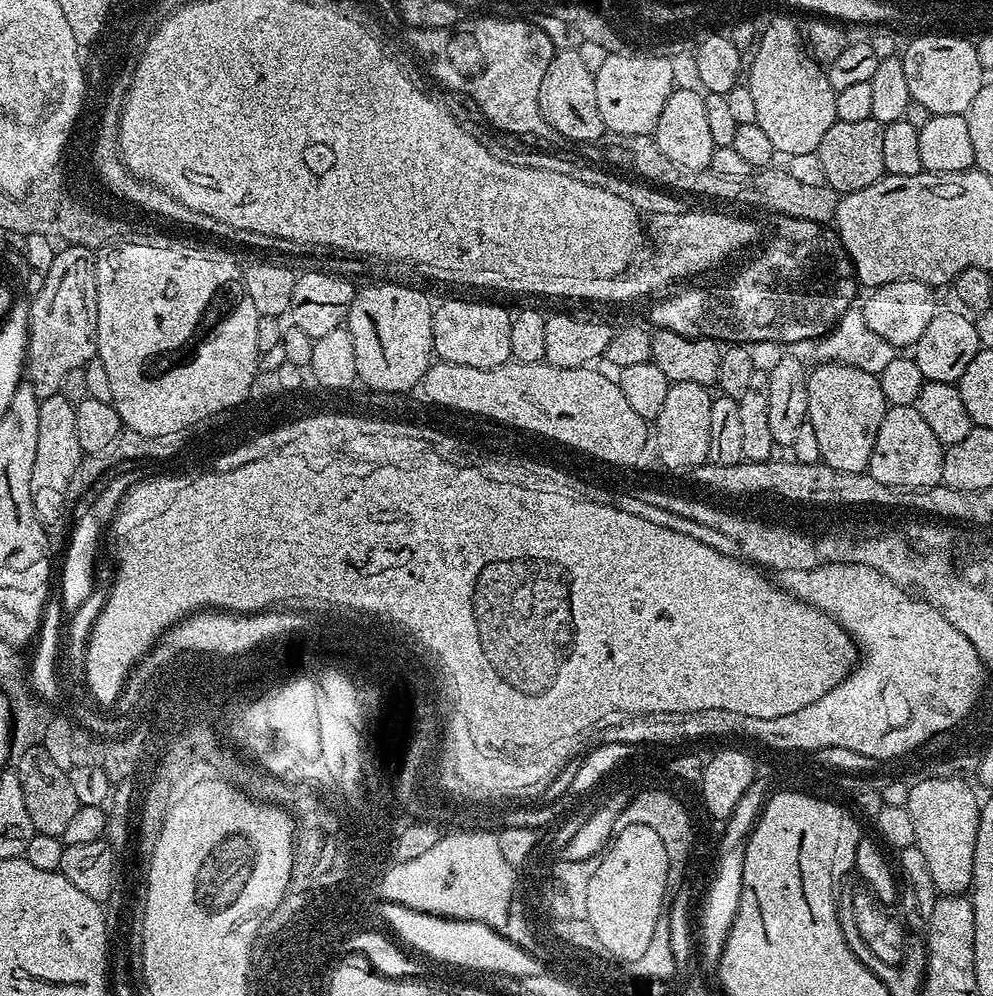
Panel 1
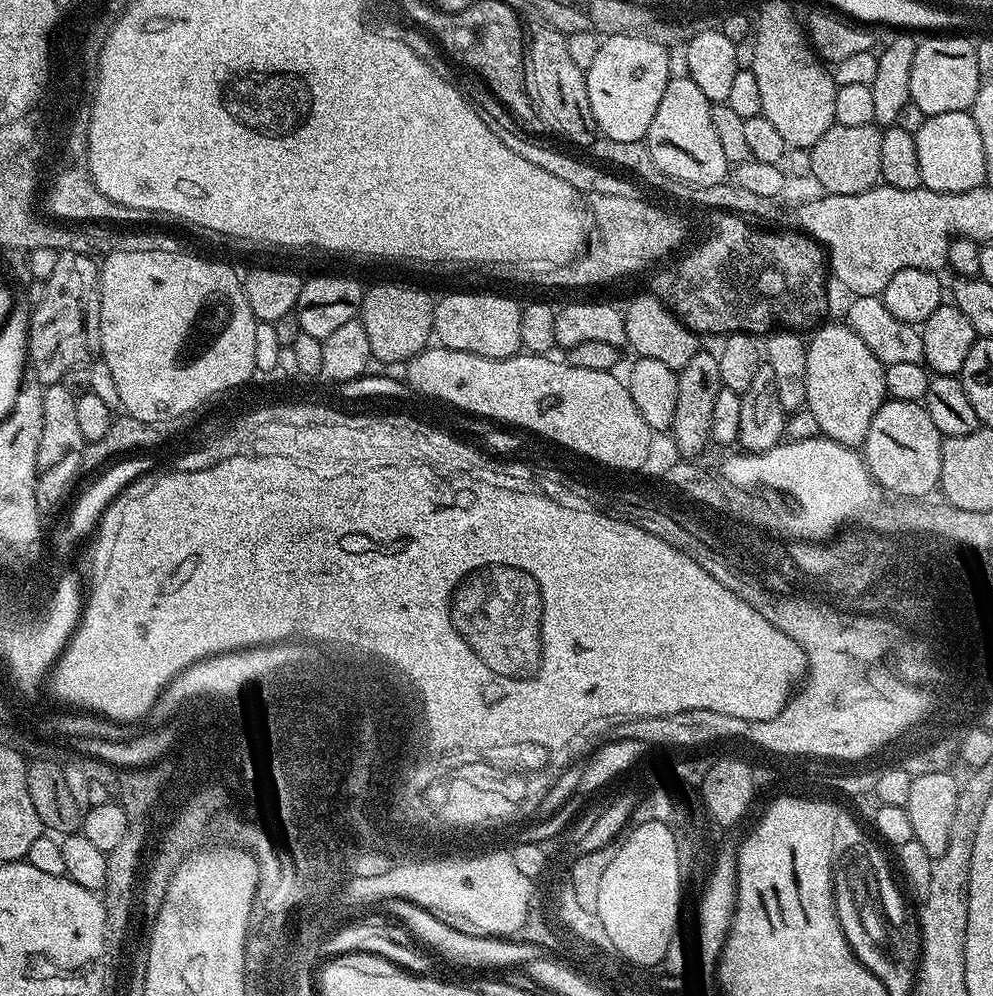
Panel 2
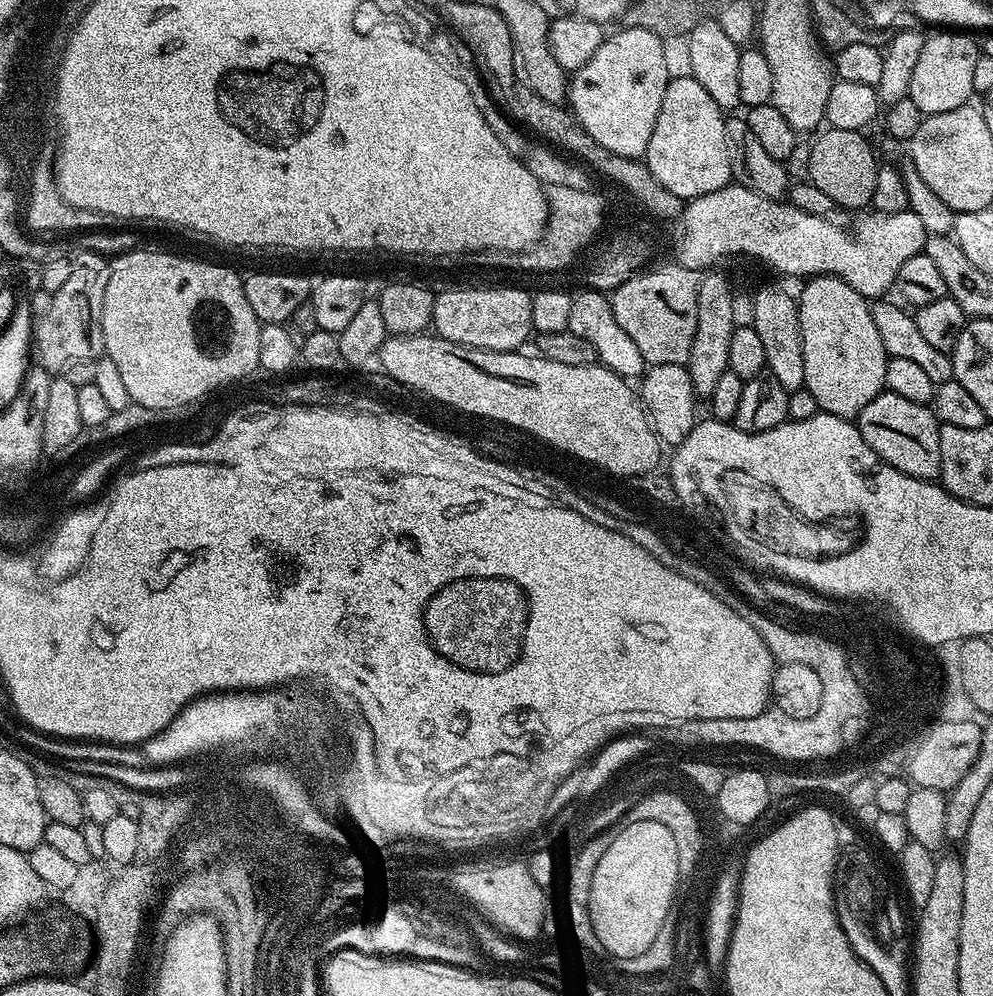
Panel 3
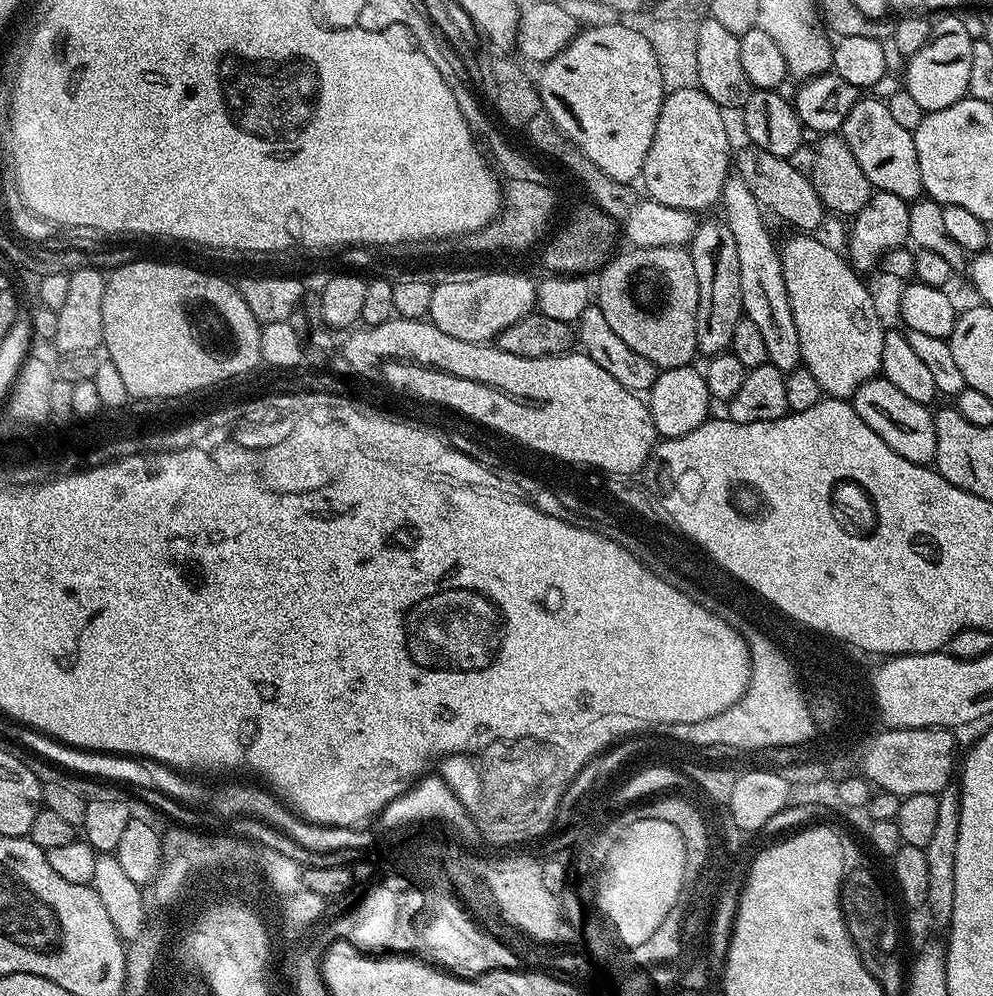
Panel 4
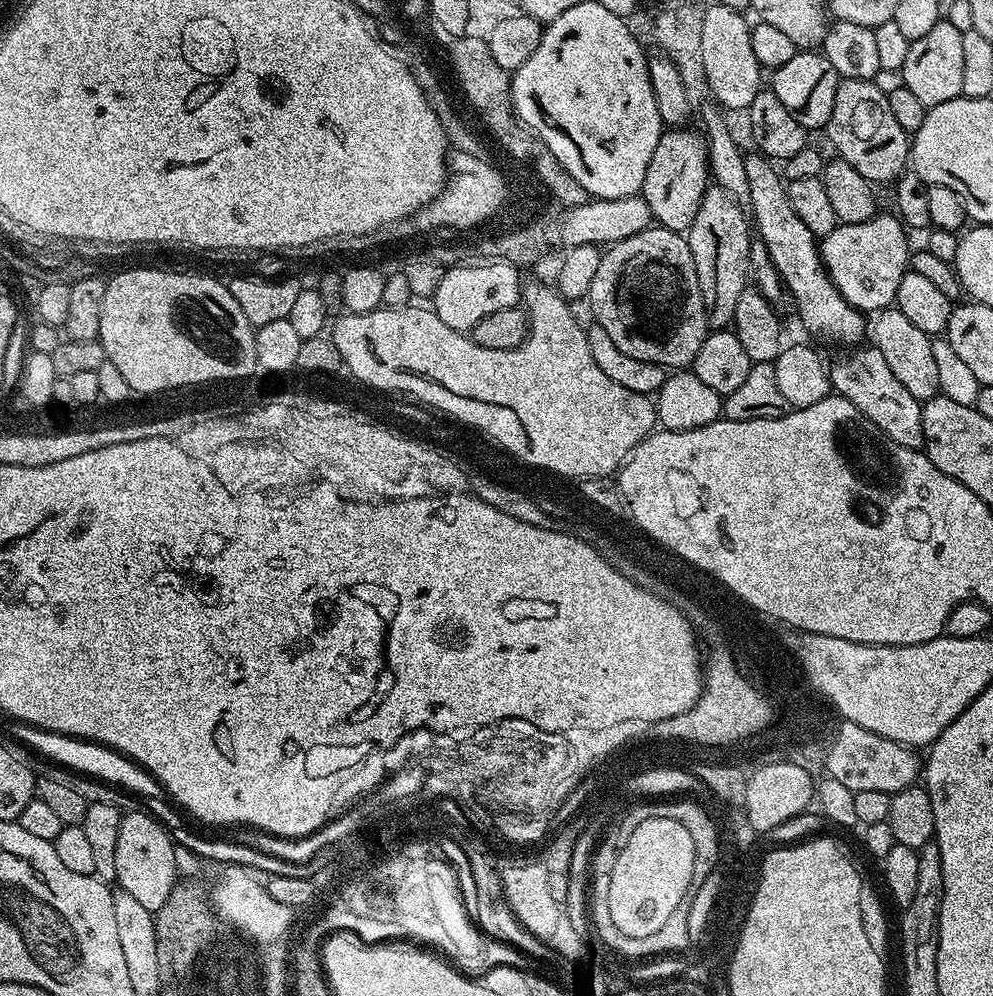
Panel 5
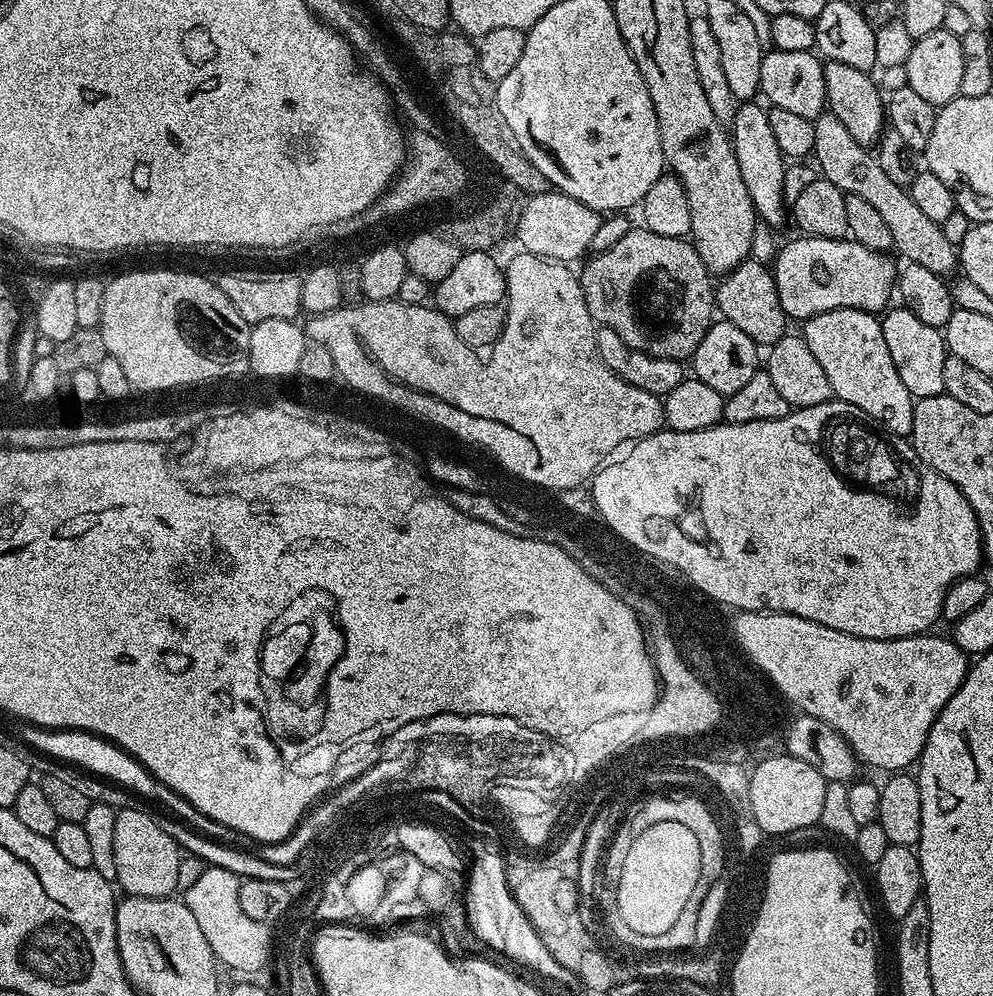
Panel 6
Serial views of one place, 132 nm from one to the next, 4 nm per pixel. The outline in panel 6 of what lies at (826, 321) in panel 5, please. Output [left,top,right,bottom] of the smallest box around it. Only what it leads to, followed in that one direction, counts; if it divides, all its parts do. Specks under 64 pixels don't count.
[730,102,786,228]

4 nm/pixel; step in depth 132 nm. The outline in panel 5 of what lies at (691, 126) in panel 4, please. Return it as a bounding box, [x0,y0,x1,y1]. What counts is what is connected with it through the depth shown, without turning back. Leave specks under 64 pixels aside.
[640,126,710,234]

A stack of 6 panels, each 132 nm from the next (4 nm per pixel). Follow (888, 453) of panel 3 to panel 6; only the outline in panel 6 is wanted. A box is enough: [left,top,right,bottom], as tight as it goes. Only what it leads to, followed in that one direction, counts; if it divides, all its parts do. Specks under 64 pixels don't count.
[802,308,914,438]

